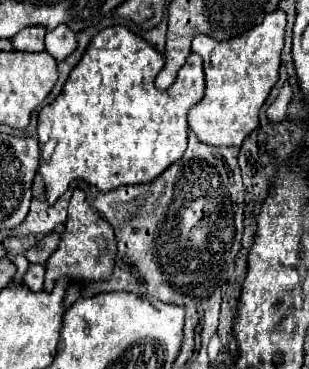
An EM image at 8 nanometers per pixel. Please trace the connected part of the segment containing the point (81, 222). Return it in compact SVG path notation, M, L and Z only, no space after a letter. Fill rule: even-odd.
M76 188L70 198L68 220L64 224L60 244L56 252L46 260L44 290L52 290L58 278L62 276L68 276L72 280L100 280L104 276L110 276L114 258L116 258L116 240L112 226L86 202L84 190Z

